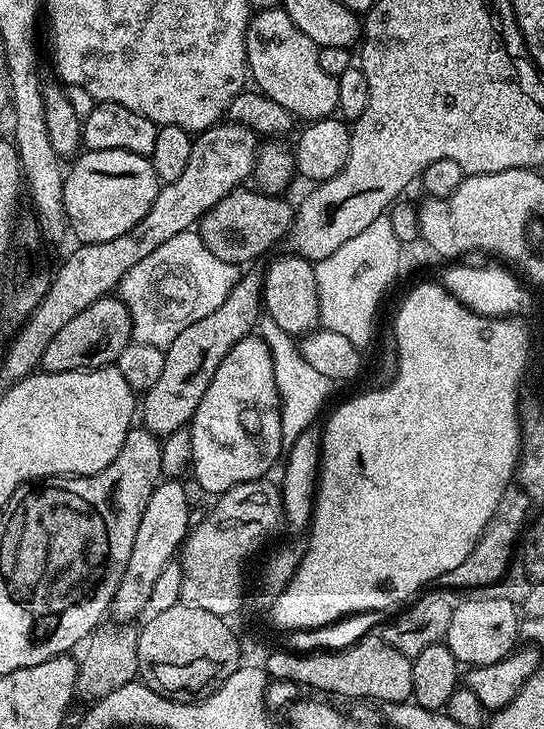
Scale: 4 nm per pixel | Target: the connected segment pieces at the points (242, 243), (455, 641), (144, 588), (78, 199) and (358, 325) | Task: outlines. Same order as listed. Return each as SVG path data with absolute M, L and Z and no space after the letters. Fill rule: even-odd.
M235 188L198 221L198 231L206 250L210 250L214 258L222 258L222 262L237 266L248 266L244 264L266 255L279 240L281 243L292 229L296 217L296 208L290 201L280 200L284 198L276 194L265 194L249 188Z
M483 597L475 600L461 599L454 610L454 618L450 618L450 630L446 637L446 643L450 654L454 654L457 664L467 666L469 669L490 666L511 655L517 647L516 635L522 632L522 616L517 605L505 599L485 599Z
M161 479L156 485L156 489L150 494L150 502L146 502L146 510L142 510L142 522L138 522L138 534L134 534L134 550L130 550L130 562L126 562L126 570L122 574L122 582L116 591L114 601L114 616L120 622L132 622L137 618L136 615L142 613L148 607L150 593L154 591L154 582L162 575L162 570L166 570L168 564L177 559L180 545L190 531L189 515L190 505L188 506L188 492L180 485L179 479Z
M84 150L71 161L72 169L67 169L64 178L64 205L68 215L68 226L71 235L77 236L80 244L94 242L110 242L110 238L118 238L118 234L126 234L154 206L154 198L158 194L161 183L156 179L151 159L138 154L130 154L130 150Z
M391 215L374 218L362 234L342 242L330 258L315 265L318 282L318 302L320 303L320 324L338 334L350 338L354 346L361 350L372 340L372 331L376 328L376 311L380 308L380 299L384 291L398 276L398 254L402 243L392 229Z

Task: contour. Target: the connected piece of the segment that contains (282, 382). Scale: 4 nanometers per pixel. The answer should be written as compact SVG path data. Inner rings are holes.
M267 318L261 319L258 324L258 335L270 350L270 358L274 366L274 382L278 386L280 395L282 434L285 445L289 446L308 426L317 423L316 415L328 400L328 392L324 389L326 381L322 374L318 374L318 370L314 370L314 366L310 366L310 362L301 358L297 341L285 334L278 326L278 322Z

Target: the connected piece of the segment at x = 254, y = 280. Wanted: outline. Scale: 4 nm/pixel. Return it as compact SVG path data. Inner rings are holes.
M245 271L230 290L226 302L222 302L214 314L206 314L206 318L198 318L198 322L190 322L190 326L186 326L186 330L174 338L172 345L165 351L166 366L162 369L158 382L154 382L154 386L143 393L143 427L157 438L165 438L191 421L222 358L226 358L228 351L257 327L262 316L263 290L264 272Z

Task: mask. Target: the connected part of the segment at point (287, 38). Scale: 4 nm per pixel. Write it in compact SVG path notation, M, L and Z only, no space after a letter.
M279 6L259 9L249 19L246 30L246 58L248 76L264 96L274 98L278 106L286 106L293 117L301 121L324 120L333 115L338 106L338 82L335 76L326 74L318 62L319 48Z

